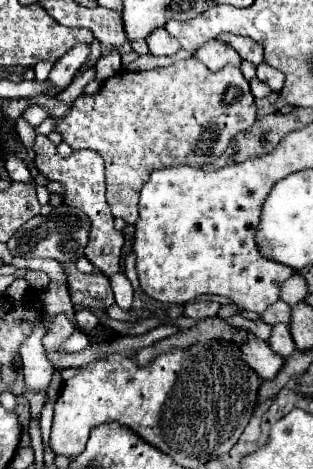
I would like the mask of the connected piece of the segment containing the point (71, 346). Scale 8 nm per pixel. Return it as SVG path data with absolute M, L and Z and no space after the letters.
M76 330L68 340L64 340L64 350L66 350L66 352L80 352L80 350L84 350L88 344L90 344L88 336L86 336L84 332Z

